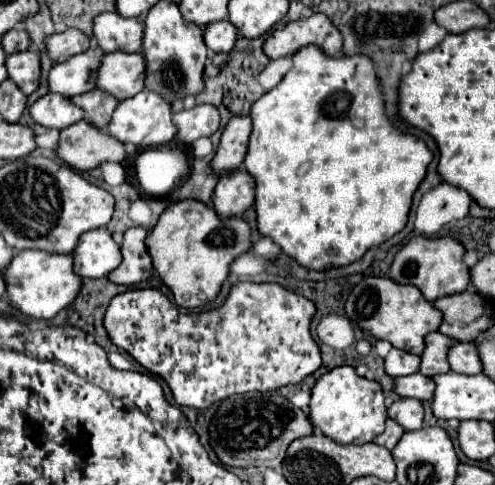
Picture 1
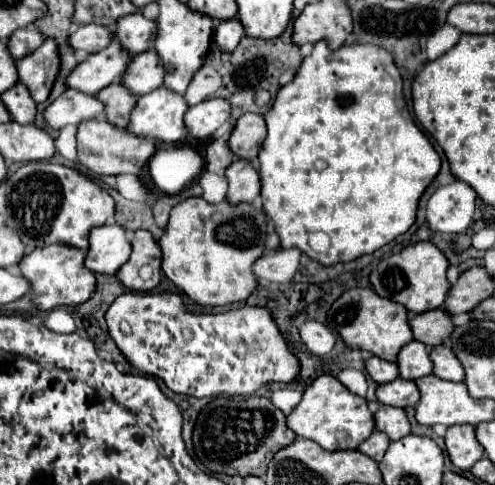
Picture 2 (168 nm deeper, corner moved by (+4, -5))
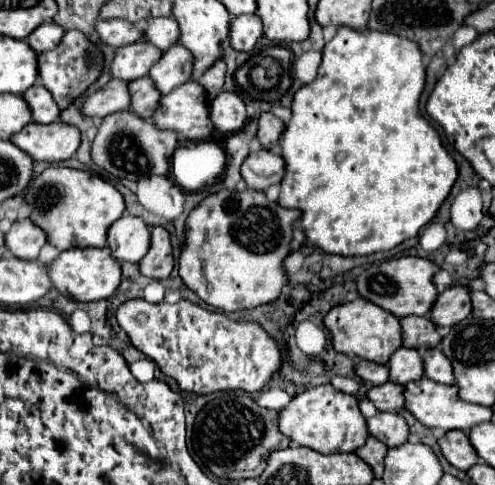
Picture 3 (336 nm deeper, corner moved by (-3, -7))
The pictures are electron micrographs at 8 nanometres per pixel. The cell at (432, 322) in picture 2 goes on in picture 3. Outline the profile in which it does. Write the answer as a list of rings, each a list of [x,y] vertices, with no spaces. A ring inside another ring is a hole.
[[[417,315],[403,317],[401,327],[403,327],[403,347],[411,347],[423,353],[441,343],[437,325],[429,317],[417,317]]]

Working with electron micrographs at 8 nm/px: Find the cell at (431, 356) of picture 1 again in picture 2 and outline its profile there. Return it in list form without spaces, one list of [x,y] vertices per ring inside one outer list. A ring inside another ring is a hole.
[[[410,341],[400,349],[398,353],[398,371],[400,375],[410,375],[406,379],[416,381],[418,377],[432,373],[432,361],[428,357],[428,347],[424,347],[420,341]]]

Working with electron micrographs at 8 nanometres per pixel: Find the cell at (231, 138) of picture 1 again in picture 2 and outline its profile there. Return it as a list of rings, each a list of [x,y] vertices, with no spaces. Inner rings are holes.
[[[244,113],[230,137],[230,149],[242,157],[252,161],[254,157],[258,157],[258,149],[264,143],[266,137],[266,123],[264,117],[258,113]]]

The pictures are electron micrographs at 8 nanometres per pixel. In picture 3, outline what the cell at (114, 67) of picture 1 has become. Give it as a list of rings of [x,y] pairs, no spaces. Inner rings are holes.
[[[173,45],[151,67],[149,79],[155,83],[155,89],[159,89],[163,95],[167,95],[177,85],[191,79],[191,53],[185,47]]]

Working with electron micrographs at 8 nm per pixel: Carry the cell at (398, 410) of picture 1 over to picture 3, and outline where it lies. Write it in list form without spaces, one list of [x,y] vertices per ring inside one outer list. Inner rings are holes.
[[[377,413],[375,417],[367,419],[367,427],[369,433],[387,447],[403,445],[409,437],[409,425],[399,413]]]

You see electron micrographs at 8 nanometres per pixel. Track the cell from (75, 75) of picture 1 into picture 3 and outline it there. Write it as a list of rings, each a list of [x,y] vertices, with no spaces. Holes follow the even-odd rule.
[[[145,41],[121,47],[115,51],[115,57],[111,61],[111,79],[133,81],[145,77],[151,69],[151,63],[155,63],[159,55],[161,51],[157,51],[153,45]]]

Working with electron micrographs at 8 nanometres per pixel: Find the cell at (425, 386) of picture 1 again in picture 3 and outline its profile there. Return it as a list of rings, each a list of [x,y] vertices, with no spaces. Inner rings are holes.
[[[387,381],[379,387],[371,387],[367,391],[367,397],[379,411],[401,411],[405,407],[405,385]]]

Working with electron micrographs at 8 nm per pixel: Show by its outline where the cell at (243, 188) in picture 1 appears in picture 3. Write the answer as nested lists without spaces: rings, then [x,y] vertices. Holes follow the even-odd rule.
[[[257,151],[251,153],[241,165],[241,177],[249,189],[265,191],[269,185],[277,185],[285,175],[285,163],[279,153]]]

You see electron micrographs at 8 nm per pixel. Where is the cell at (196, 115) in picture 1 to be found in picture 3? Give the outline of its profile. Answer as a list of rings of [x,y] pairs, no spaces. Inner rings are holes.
[[[223,91],[209,101],[209,119],[217,131],[233,133],[241,129],[247,119],[245,103],[237,93]]]

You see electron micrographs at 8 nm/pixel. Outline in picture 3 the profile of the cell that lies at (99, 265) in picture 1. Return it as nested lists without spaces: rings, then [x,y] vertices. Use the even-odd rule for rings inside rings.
[[[121,217],[109,227],[107,245],[115,261],[139,263],[149,251],[149,227],[139,217]]]

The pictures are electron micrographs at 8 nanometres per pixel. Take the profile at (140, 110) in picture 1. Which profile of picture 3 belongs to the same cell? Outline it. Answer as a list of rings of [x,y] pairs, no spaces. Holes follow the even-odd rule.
[[[187,81],[163,95],[151,121],[157,129],[171,129],[189,141],[201,141],[213,133],[207,119],[207,95],[195,81]]]

